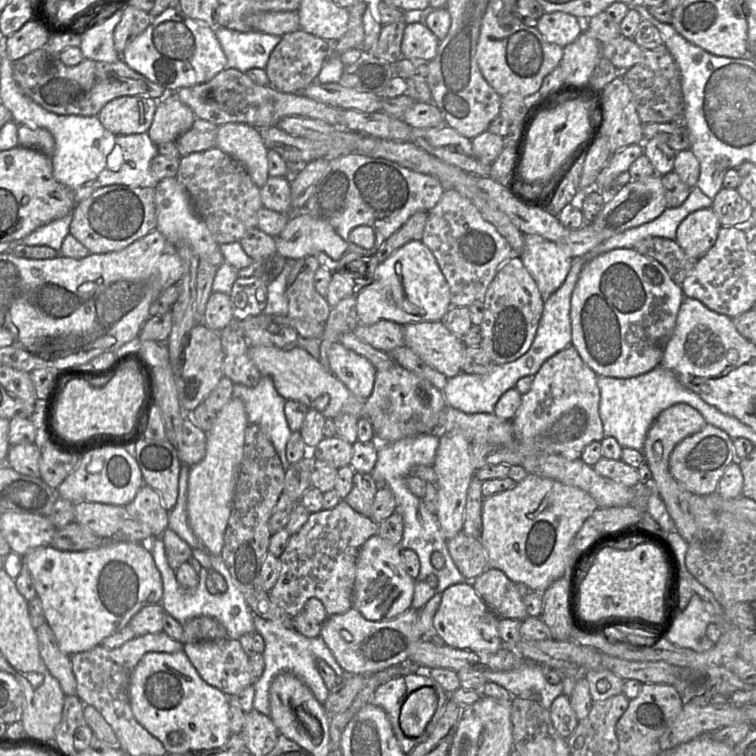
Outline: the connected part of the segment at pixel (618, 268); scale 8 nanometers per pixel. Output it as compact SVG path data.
M634 248L610 250L590 260L581 270L571 295L571 345L582 361L598 376L631 378L652 371L661 364L685 296L665 267Z

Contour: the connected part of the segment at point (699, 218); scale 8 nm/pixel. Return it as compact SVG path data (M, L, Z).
M711 207L700 209L680 223L675 241L688 257L699 260L715 244L721 227Z

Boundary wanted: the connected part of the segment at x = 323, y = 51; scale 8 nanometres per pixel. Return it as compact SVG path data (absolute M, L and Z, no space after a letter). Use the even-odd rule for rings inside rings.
M301 29L283 35L270 54L265 69L270 86L283 93L302 93L308 85L317 80L327 56L330 55L330 44Z

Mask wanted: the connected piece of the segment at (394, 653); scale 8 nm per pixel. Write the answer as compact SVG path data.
M355 607L347 612L329 616L322 624L320 636L342 669L349 674L372 674L408 660L412 646L422 638L419 610L410 608L391 620L367 620Z

